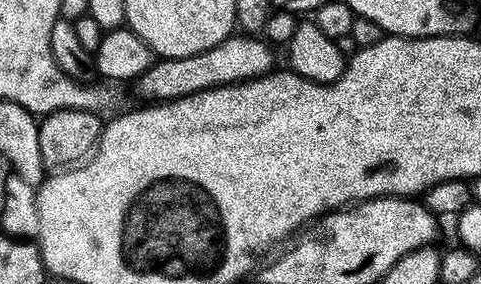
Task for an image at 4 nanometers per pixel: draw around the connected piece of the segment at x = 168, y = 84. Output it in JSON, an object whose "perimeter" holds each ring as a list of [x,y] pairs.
{"perimeter":[[[242,32],[205,48],[193,56],[180,58],[159,58],[152,61],[151,67],[140,78],[135,79],[133,89],[147,104],[172,102],[185,96],[193,96],[218,86],[232,86],[234,82],[247,82],[251,78],[260,78],[276,69],[275,54],[262,37],[248,36]]]}

